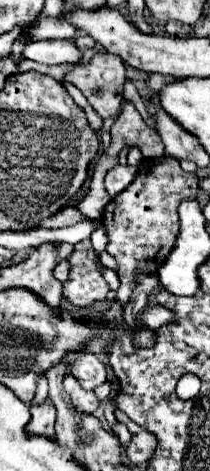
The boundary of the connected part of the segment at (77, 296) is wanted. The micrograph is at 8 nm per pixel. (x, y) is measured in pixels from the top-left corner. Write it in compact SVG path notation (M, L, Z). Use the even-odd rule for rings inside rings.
M91 240L73 246L69 262L69 278L63 282L63 298L75 308L87 308L107 298L109 284L103 278L103 266L97 266L97 254Z

